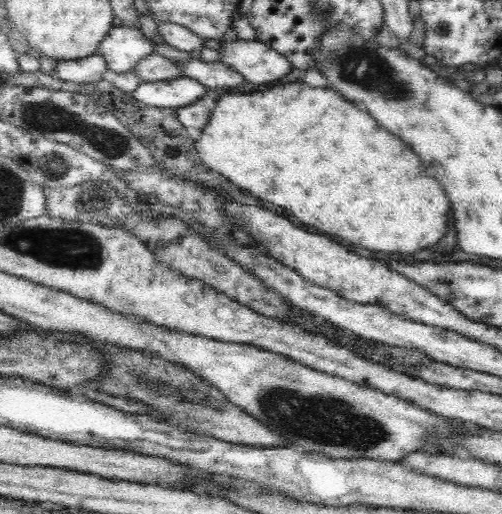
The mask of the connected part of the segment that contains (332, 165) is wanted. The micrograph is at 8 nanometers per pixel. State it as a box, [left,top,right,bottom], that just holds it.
[195,82,449,254]

